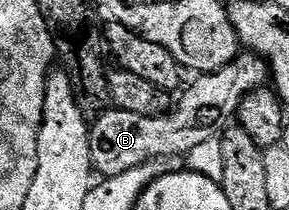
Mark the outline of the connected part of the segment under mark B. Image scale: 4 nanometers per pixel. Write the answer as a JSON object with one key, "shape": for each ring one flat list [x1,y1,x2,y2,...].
{"shape":[[241,53,229,65,210,73,200,74,191,83,176,111,168,115,142,115,118,109,107,109,90,124,91,165,96,176,117,177,129,169,137,169,150,159,170,160,171,155,185,157,201,141,216,138,238,116,239,107,251,92,256,92,269,79,267,60,254,53]]}

